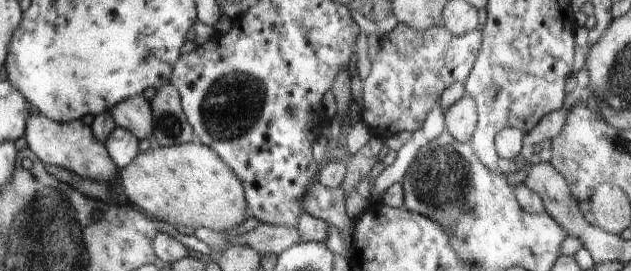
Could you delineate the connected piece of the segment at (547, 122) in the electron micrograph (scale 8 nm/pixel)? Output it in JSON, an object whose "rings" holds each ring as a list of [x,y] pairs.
{"rings":[[[572,92],[567,95],[570,99],[565,101],[565,107],[558,111],[553,111],[548,115],[545,115],[533,129],[531,129],[524,137],[524,144],[519,155],[513,159],[513,163],[521,165],[524,161],[528,161],[531,155],[533,155],[533,146],[537,143],[541,143],[543,140],[553,140],[561,129],[563,128],[566,114],[572,109],[578,101],[576,97],[579,96],[579,92]]]}

